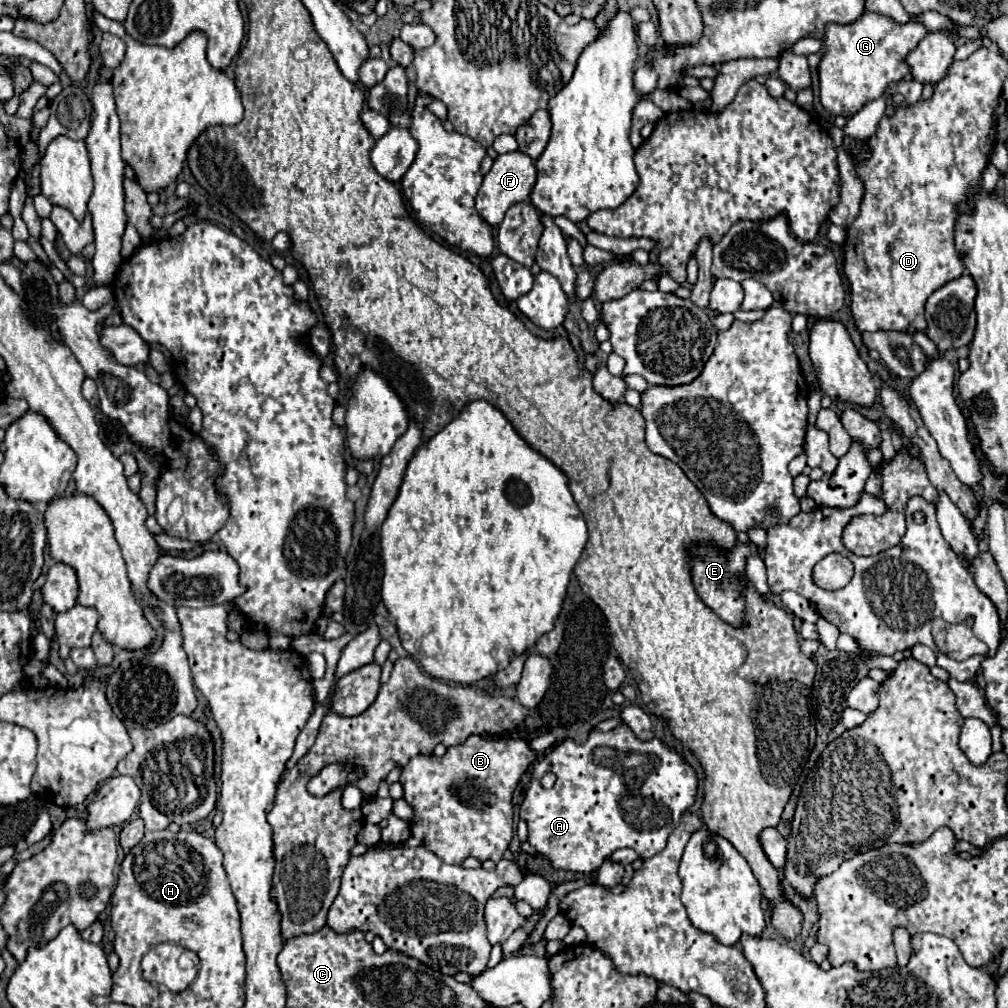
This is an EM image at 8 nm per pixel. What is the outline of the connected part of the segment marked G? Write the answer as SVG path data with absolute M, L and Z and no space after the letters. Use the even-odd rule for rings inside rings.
M864 13L850 25L826 27L826 53L820 61L820 101L826 111L850 119L868 101L884 95L890 83L898 83L908 75L904 57L916 49L928 31L922 23L896 23L878 13Z

